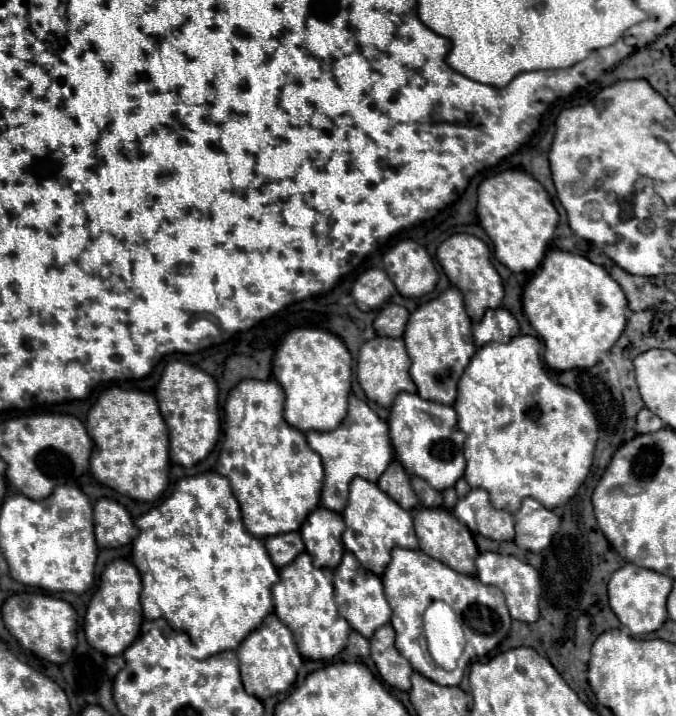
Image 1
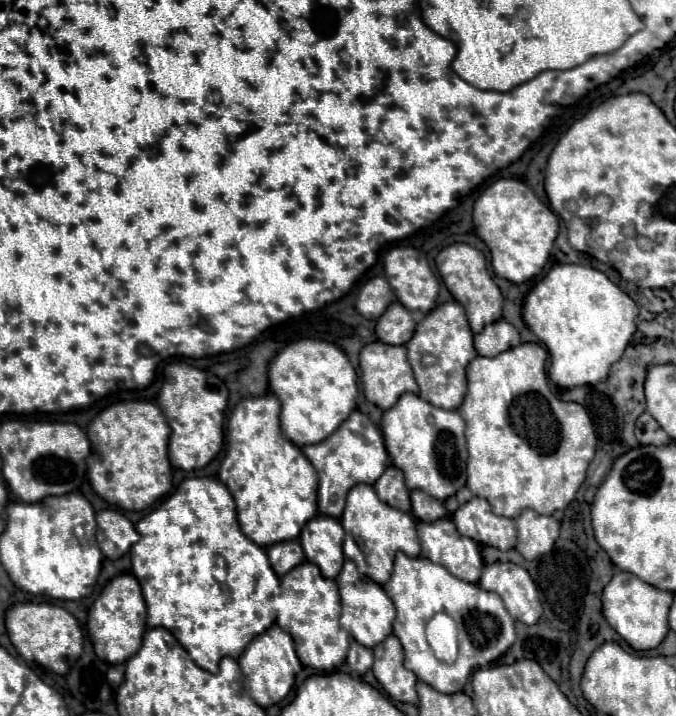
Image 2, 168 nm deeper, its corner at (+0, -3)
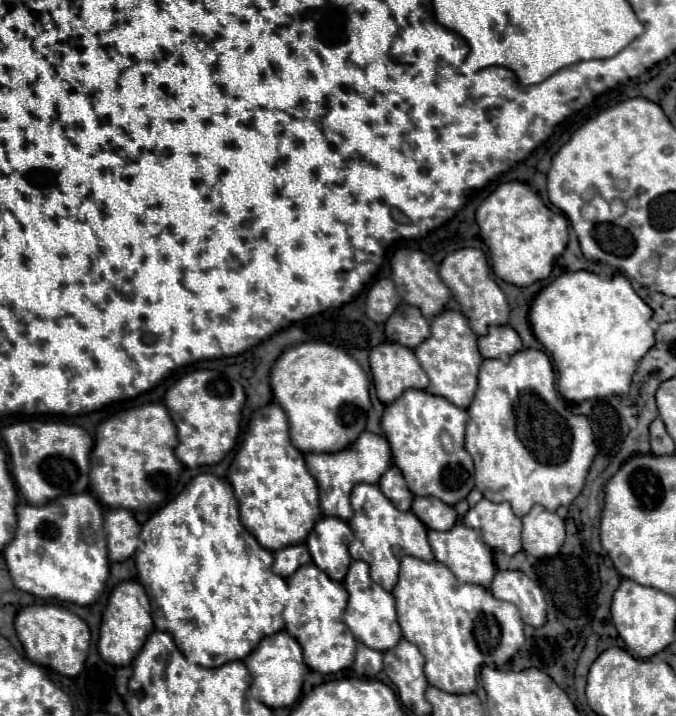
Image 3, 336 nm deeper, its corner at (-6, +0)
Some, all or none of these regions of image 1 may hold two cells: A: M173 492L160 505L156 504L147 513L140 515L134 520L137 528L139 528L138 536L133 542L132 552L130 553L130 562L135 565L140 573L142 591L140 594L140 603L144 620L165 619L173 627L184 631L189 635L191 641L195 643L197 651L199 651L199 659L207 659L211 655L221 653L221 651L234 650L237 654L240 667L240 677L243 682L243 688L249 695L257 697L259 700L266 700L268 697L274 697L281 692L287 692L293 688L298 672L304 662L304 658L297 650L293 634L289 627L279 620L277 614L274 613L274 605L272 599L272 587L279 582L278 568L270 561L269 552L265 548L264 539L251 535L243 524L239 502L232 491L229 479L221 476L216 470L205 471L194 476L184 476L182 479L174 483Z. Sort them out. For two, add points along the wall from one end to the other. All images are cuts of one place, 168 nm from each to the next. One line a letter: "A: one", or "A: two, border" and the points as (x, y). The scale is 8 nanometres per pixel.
A: two, border (273, 612), (271, 611), (235, 650)

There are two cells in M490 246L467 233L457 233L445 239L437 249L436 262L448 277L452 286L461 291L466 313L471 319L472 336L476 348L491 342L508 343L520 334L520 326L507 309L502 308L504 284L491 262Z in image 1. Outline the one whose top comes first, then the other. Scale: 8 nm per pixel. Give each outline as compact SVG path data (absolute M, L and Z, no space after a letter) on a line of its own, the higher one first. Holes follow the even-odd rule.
M457 233L445 239L437 249L436 262L448 277L452 286L461 291L466 313L471 322L477 323L489 309L502 308L504 284L491 262L490 246L484 241L467 233Z
M505 308L489 309L472 327L476 348L491 342L508 343L520 334L517 319Z

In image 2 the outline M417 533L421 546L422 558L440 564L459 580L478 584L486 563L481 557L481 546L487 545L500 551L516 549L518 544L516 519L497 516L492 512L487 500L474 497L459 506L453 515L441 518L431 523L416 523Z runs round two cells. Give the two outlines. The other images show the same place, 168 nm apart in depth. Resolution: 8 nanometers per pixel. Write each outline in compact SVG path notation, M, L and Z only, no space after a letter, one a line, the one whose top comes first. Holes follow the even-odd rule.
M471 498L469 502L460 505L451 517L458 532L480 546L492 546L500 551L516 549L516 519L497 516L483 498Z
M448 516L431 523L420 522L416 523L417 533L421 546L422 558L432 560L434 564L440 564L446 568L450 574L453 574L459 580L470 582L471 584L478 584L481 579L482 572L486 563L481 557L481 546L474 542L468 536L463 536L458 532L455 522L452 517Z

